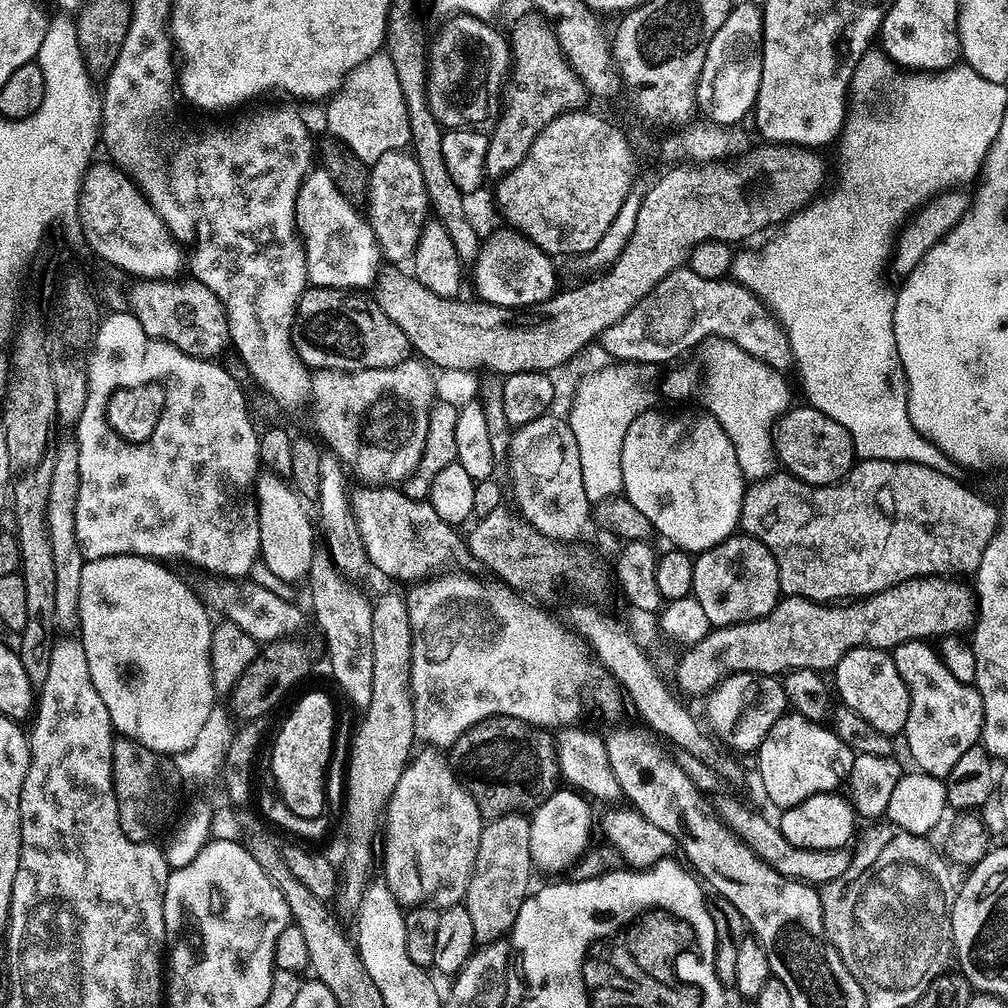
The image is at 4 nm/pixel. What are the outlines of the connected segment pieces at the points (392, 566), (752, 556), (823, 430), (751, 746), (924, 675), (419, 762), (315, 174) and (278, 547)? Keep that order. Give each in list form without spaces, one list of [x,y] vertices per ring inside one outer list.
[[[356,486],[350,492],[350,509],[352,518],[356,523],[356,530],[364,547],[364,554],[369,565],[373,564],[384,576],[392,580],[408,580],[418,582],[429,577],[432,568],[440,568],[443,564],[469,564],[477,563],[474,554],[468,548],[465,537],[459,536],[457,529],[451,524],[442,522],[438,514],[427,499],[411,500],[396,486]]]
[[[750,535],[727,536],[718,546],[699,553],[692,565],[692,595],[696,597],[698,606],[702,606],[712,628],[725,628],[762,618],[770,614],[770,610],[774,610],[776,603],[782,599],[774,554],[770,554],[764,543]]]
[[[811,406],[804,408],[789,407],[788,411],[776,421],[774,429],[774,447],[776,459],[783,471],[790,476],[797,476],[802,482],[823,486],[838,484],[854,463],[852,439],[850,434],[834,418],[826,418],[818,409]]]
[[[736,672],[728,676],[707,693],[707,700],[708,705],[704,708],[704,716],[708,719],[707,731],[736,754],[755,753],[770,726],[774,726],[774,722],[778,722],[778,718],[785,715],[789,707],[784,697],[783,683],[777,677],[763,676],[757,672]]]
[[[907,640],[897,648],[891,649],[890,655],[910,698],[910,710],[902,740],[908,743],[908,752],[917,769],[928,776],[946,778],[954,770],[954,762],[966,754],[966,750],[980,744],[980,731],[984,725],[984,707],[980,691],[972,684],[960,684],[940,659],[937,649],[931,643],[922,640]]]
[[[436,750],[420,751],[404,767],[382,820],[382,879],[400,905],[431,902],[443,910],[463,901],[485,821],[453,772],[449,757]]]
[[[313,167],[305,176],[296,199],[296,226],[305,241],[316,240],[306,248],[308,278],[315,287],[364,290],[360,288],[375,281],[382,264],[380,247],[367,219],[355,211],[359,212],[334,186],[334,180],[324,168]]]
[[[264,470],[256,477],[254,485],[256,513],[260,527],[260,555],[263,567],[269,568],[279,580],[303,581],[308,575],[308,566],[312,561],[312,526],[304,513],[305,505],[301,497],[290,487],[283,475]]]

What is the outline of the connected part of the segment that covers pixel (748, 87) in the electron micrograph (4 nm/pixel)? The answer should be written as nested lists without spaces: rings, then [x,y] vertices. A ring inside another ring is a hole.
[[[737,3],[731,14],[718,26],[718,34],[710,38],[710,46],[706,50],[706,62],[702,62],[702,74],[696,83],[696,107],[699,115],[705,116],[708,122],[716,126],[736,124],[744,115],[751,113],[756,106],[756,95],[762,78],[762,54],[760,46],[764,42],[764,14],[759,3]]]

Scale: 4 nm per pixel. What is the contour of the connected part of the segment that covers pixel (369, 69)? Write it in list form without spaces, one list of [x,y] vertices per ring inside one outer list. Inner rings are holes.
[[[386,52],[371,55],[347,73],[341,88],[329,99],[326,110],[327,132],[342,141],[366,165],[376,163],[383,154],[401,151],[410,143],[409,114],[405,106],[394,62]]]

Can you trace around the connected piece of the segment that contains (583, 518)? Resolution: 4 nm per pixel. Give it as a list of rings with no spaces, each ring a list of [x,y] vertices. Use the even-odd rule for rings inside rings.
[[[552,415],[521,424],[509,435],[508,476],[512,479],[512,496],[519,515],[551,540],[572,542],[590,524],[590,502],[582,482],[582,464],[574,434],[567,419],[559,420]]]

